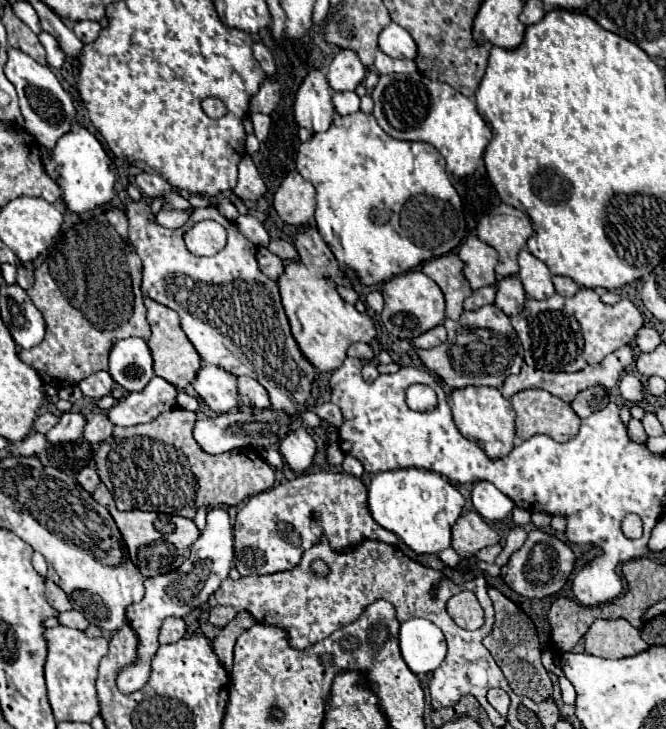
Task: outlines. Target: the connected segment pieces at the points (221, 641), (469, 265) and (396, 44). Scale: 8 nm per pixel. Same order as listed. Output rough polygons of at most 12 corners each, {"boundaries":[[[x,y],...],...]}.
{"boundaries":[[[238,612],[216,638],[212,650],[226,672],[232,672],[236,638],[256,620]],[[476,236],[462,244],[472,290],[494,286],[498,252]],[[394,22],[380,32],[378,46],[394,58],[416,58],[416,42]]]}

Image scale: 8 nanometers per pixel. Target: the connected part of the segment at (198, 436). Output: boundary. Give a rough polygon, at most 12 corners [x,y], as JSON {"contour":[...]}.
{"contour":[[272,408],[198,418],[208,454],[256,452],[286,438],[290,418]]}

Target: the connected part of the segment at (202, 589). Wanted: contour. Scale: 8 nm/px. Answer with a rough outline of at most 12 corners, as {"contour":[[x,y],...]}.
{"contour":[[210,508],[180,568],[146,578],[126,612],[138,662],[122,692],[150,676],[162,622],[184,618],[220,588],[234,560],[226,508]]}

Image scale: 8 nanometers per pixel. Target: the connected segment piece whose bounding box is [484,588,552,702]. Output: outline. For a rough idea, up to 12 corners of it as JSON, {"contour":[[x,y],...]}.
{"contour":[[496,588],[484,646],[514,694],[550,698],[532,620]]}

